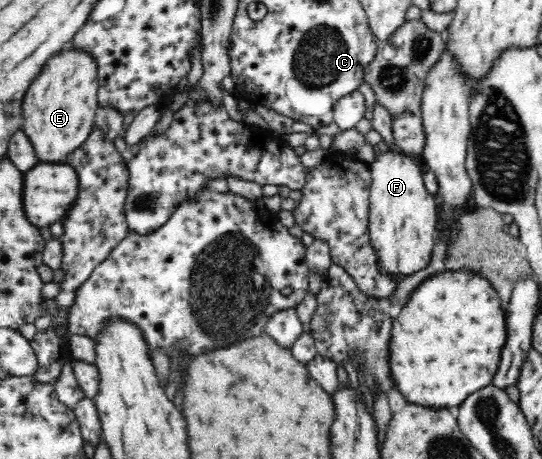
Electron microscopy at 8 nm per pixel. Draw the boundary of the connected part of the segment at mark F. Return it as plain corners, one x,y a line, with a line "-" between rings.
384,149
376,154
370,166
369,234
370,245
378,259
378,271
393,280
406,280
430,266
434,252
434,238
438,233
437,201
423,185
420,159
402,154
395,149

